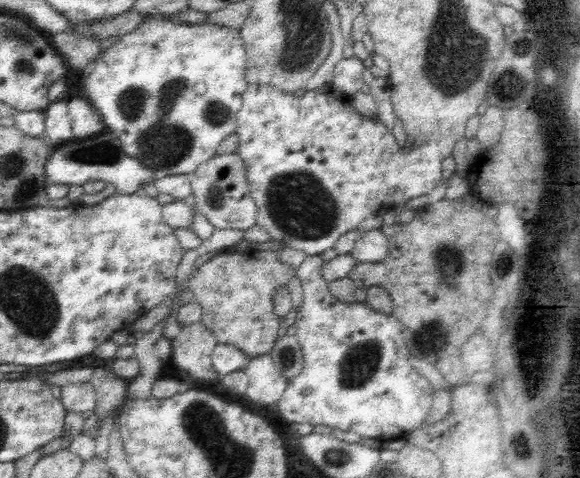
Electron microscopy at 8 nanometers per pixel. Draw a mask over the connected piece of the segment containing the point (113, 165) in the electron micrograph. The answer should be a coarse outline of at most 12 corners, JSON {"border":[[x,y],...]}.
{"border":[[74,138],[53,148],[46,185],[103,180],[118,194],[153,184],[154,172],[121,141]]}

